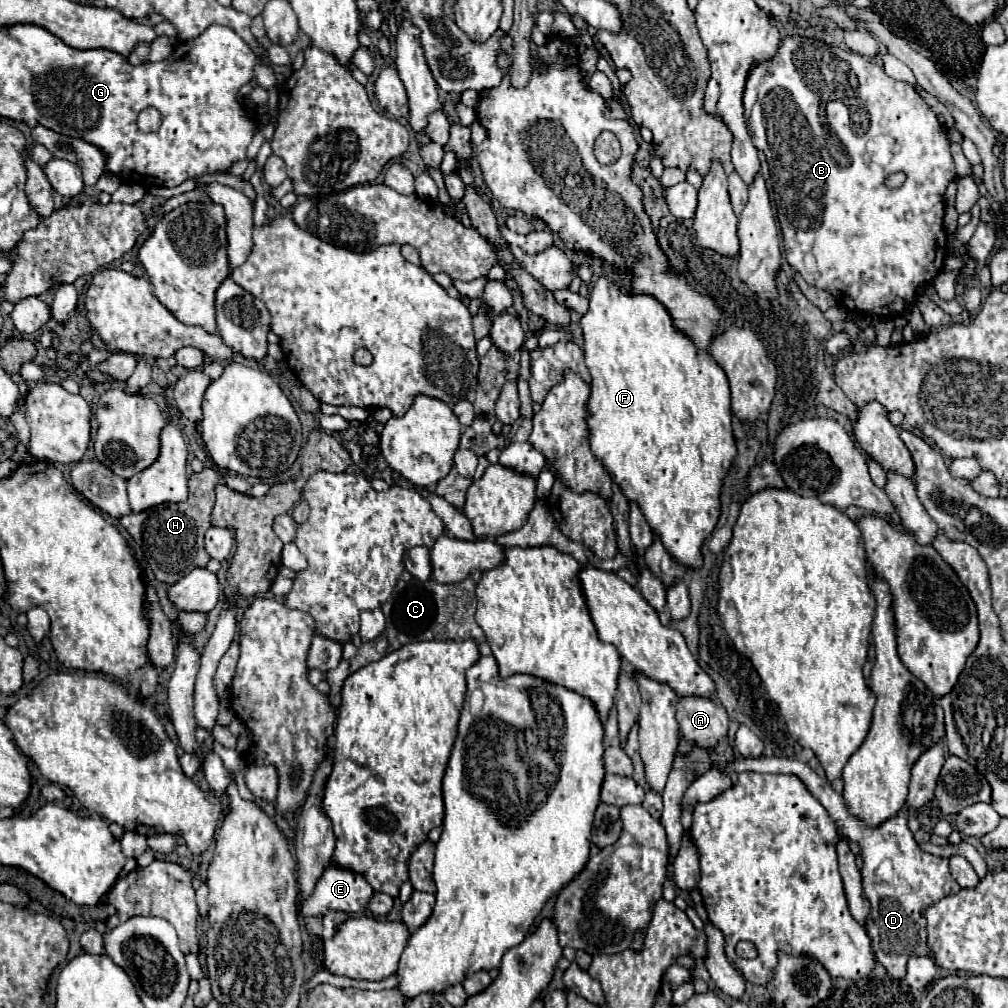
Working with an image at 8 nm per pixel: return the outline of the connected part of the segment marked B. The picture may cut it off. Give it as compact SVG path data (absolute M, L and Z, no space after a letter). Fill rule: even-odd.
M800 35L786 37L780 43L780 49L770 65L758 65L752 69L744 91L744 109L750 111L748 127L752 133L752 141L756 149L760 149L766 155L766 161L770 165L786 261L804 277L806 283L832 293L838 305L842 307L856 309L882 319L894 319L898 313L904 313L914 303L912 297L918 297L918 293L928 283L932 283L934 277L940 273L948 247L948 239L944 231L944 191L948 183L956 179L956 171L950 155L948 133L944 125L938 121L938 117L934 115L934 111L926 105L926 101L916 93L916 89L910 83L888 77L878 63L872 63L872 59L858 55L850 49L844 51L840 47L828 45L822 39L800 37ZM898 171L904 171L908 175L904 185L898 189L886 187L886 177ZM896 305L900 305L902 309L896 311Z

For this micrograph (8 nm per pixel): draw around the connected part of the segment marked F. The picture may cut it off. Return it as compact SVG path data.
M598 277L598 281L594 283L592 291L590 291L590 307L586 311L586 315L582 315L580 319L580 327L582 327L582 335L584 335L584 359L586 359L586 367L592 375L590 381L590 397L586 401L586 411L588 411L588 429L590 429L590 447L592 453L602 461L604 469L610 473L610 477L622 487L624 495L630 501L636 501L646 517L646 521L650 523L654 535L664 543L664 547L670 551L670 555L674 555L682 565L686 567L700 567L702 565L702 555L700 555L700 547L704 543L704 539L712 533L718 515L720 515L720 487L722 487L722 479L728 473L732 459L736 455L736 443L734 443L734 435L732 435L732 411L730 411L730 389L728 389L728 379L724 369L704 351L700 349L686 333L682 333L676 325L674 319L670 317L668 309L654 297L654 295L646 295L646 293L630 293L624 285L610 281L608 277Z

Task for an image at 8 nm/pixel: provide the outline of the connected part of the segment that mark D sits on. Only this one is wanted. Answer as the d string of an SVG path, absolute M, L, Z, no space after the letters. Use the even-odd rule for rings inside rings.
M760 757L760 759L736 759L730 767L730 771L760 771L760 773L792 773L802 779L802 783L808 787L808 791L824 805L824 809L830 813L842 835L846 835L850 841L856 841L860 845L860 853L864 859L862 865L862 885L864 893L870 899L872 911L870 919L866 921L866 931L872 937L872 947L876 953L876 959L886 967L886 971L900 979L906 975L906 961L914 955L928 955L926 947L926 921L922 917L922 909L930 903L940 901L946 895L954 895L960 891L960 885L952 879L947 858L934 857L930 853L924 853L918 849L918 843L912 837L912 831L906 825L906 817L896 815L886 819L882 825L870 827L860 817L854 817L844 797L832 789L828 779L818 777L818 773L798 761L798 759L776 759L776 757Z

